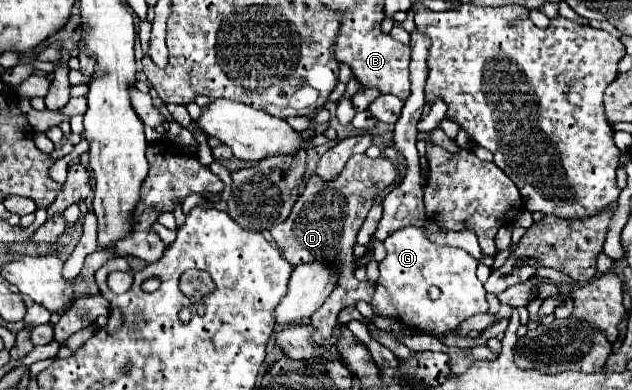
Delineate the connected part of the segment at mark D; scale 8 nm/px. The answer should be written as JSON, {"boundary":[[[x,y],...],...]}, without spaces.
{"boundary":[[[363,154],[351,156],[343,168],[343,172],[335,180],[321,180],[317,174],[313,174],[305,186],[299,198],[295,200],[295,206],[291,208],[291,214],[285,222],[271,228],[271,236],[281,248],[283,256],[293,264],[307,264],[307,262],[321,262],[325,266],[333,266],[337,272],[337,284],[335,290],[329,294],[325,304],[311,316],[311,340],[317,346],[329,346],[331,332],[335,330],[337,316],[345,306],[355,306],[358,301],[371,302],[375,284],[373,282],[359,282],[355,278],[355,236],[371,210],[377,194],[381,194],[389,184],[393,184],[393,162],[387,158],[371,160]]]}

